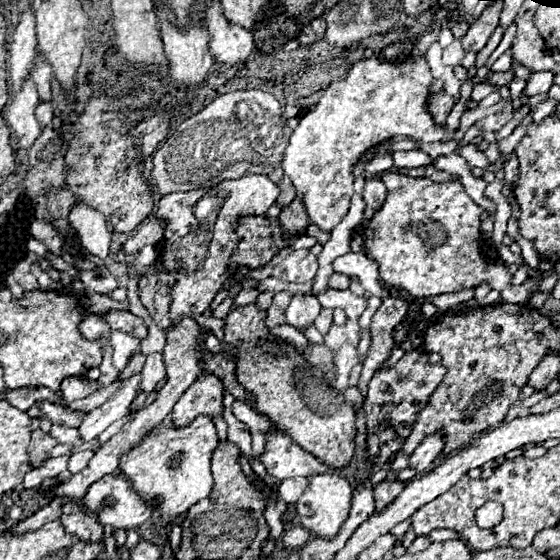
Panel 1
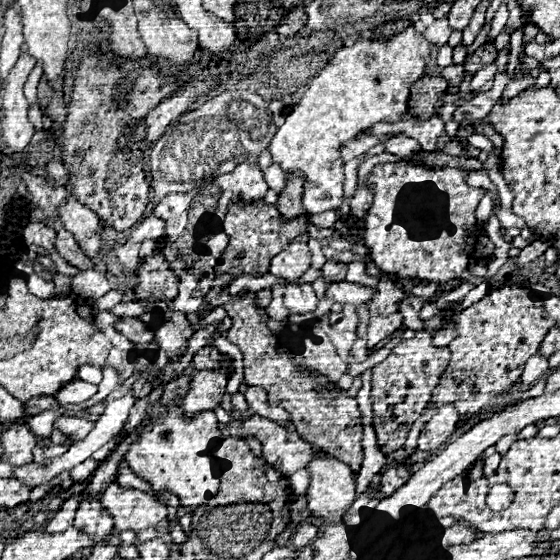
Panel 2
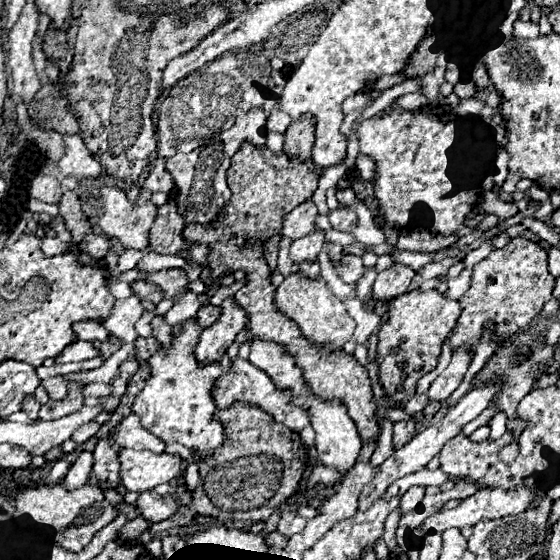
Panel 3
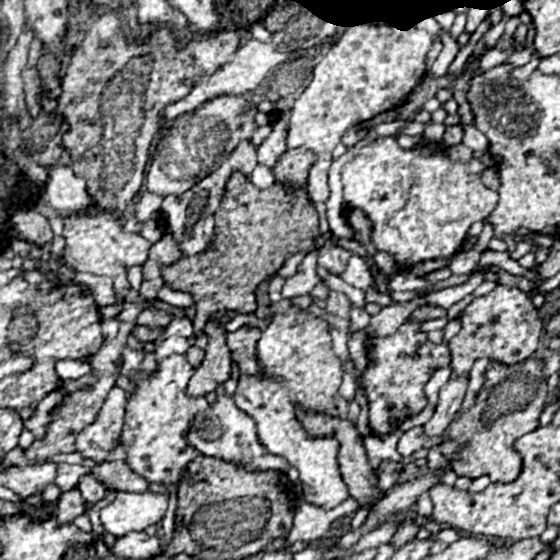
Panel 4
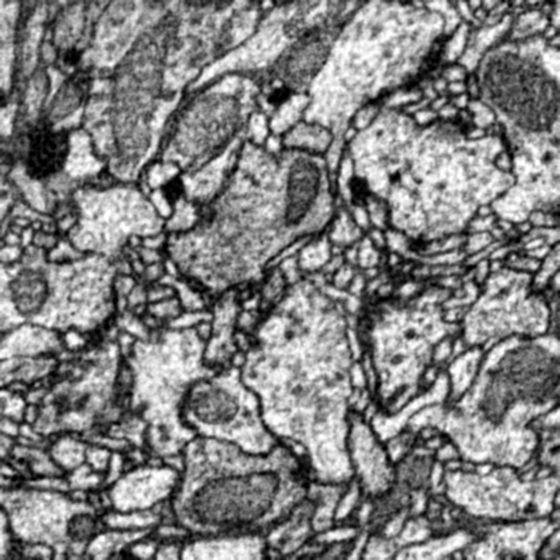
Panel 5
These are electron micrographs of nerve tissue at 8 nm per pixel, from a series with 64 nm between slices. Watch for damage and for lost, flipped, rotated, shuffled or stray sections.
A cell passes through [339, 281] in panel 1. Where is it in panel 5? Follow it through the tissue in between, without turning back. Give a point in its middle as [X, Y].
[344, 232]

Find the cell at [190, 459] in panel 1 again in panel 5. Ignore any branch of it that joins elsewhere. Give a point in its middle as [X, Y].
[164, 370]

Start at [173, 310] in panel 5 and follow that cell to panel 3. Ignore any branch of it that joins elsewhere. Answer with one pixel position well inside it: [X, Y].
[142, 289]

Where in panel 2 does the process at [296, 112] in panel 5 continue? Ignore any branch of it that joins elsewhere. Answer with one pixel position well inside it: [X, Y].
[277, 179]

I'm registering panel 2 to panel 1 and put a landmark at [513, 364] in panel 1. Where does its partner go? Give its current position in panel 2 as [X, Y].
[515, 344]

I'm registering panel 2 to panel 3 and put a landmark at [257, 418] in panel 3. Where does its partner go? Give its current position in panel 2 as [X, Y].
[248, 461]

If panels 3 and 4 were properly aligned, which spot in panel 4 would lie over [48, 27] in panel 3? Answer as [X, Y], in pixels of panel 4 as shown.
[39, 68]

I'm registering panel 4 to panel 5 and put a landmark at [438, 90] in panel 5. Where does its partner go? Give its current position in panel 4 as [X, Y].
[425, 110]

